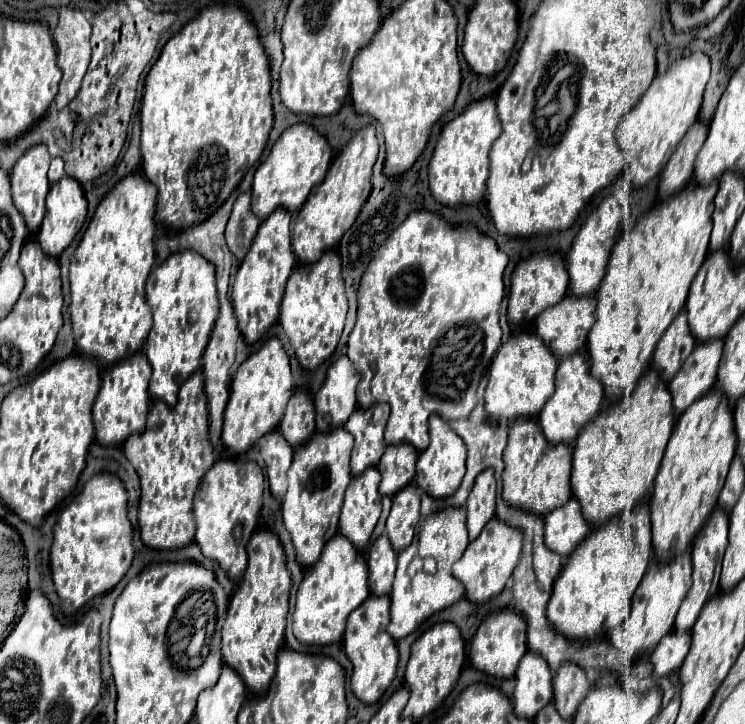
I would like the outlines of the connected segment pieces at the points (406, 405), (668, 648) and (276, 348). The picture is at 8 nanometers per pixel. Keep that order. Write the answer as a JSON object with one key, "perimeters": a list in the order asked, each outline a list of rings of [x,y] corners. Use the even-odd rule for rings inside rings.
{"perimeters":[[[[412,211],[404,223],[400,225],[400,229],[396,229],[396,233],[392,233],[392,237],[388,237],[388,241],[384,245],[380,245],[380,249],[376,251],[376,257],[372,257],[368,269],[364,271],[364,277],[360,279],[360,289],[358,289],[358,319],[356,325],[348,337],[348,349],[346,355],[350,357],[350,361],[354,363],[356,371],[360,373],[360,383],[356,389],[356,399],[358,399],[358,407],[368,409],[374,403],[388,403],[390,405],[390,419],[384,431],[384,441],[388,445],[394,443],[410,443],[412,447],[416,447],[418,451],[424,451],[428,447],[430,435],[428,435],[428,417],[432,413],[438,413],[444,421],[452,421],[452,419],[464,419],[472,413],[472,409],[476,407],[476,389],[478,383],[482,379],[482,373],[488,369],[500,339],[502,339],[502,329],[500,329],[500,303],[504,297],[504,283],[502,283],[502,275],[504,269],[508,265],[508,257],[496,247],[494,239],[480,233],[478,227],[474,227],[472,223],[468,225],[450,225],[448,221],[444,221],[440,215],[430,213],[430,211]]],[[[668,633],[662,637],[662,641],[656,645],[656,649],[650,655],[650,663],[654,667],[654,677],[664,677],[672,671],[676,671],[690,649],[690,633]]],[[[270,339],[260,351],[252,353],[236,371],[230,387],[230,401],[224,411],[222,441],[234,453],[246,453],[264,433],[278,427],[286,403],[294,391],[290,361],[280,339]]]]}

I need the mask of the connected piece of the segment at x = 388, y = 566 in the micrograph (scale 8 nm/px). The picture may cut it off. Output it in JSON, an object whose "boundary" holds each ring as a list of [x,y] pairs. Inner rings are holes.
{"boundary":[[[380,535],[368,553],[368,569],[370,569],[370,593],[372,595],[388,595],[392,589],[394,573],[396,573],[396,551],[392,549],[386,535]]]}

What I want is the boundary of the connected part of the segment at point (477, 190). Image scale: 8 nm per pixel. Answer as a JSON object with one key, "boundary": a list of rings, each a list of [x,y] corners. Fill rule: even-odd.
{"boundary":[[[482,97],[478,101],[468,103],[458,117],[444,125],[428,165],[430,193],[438,203],[458,207],[478,203],[484,197],[490,163],[488,153],[500,133],[500,119],[496,115],[496,101],[492,97]]]}

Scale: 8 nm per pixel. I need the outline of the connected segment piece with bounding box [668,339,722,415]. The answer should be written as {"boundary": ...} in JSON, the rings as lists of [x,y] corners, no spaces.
{"boundary":[[[710,339],[694,347],[690,357],[680,367],[680,371],[668,383],[676,415],[680,415],[688,405],[692,405],[696,399],[700,399],[714,387],[720,357],[722,357],[720,339]]]}

